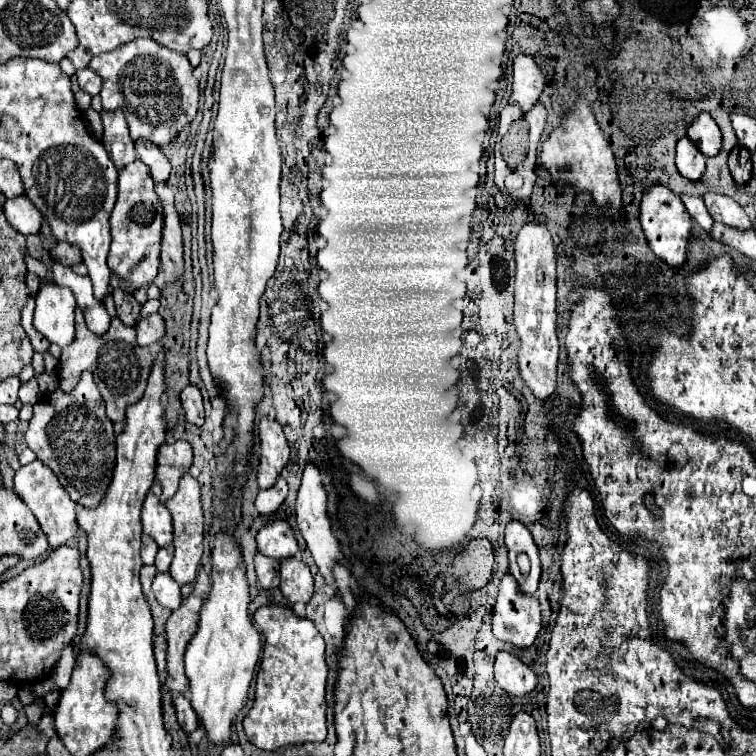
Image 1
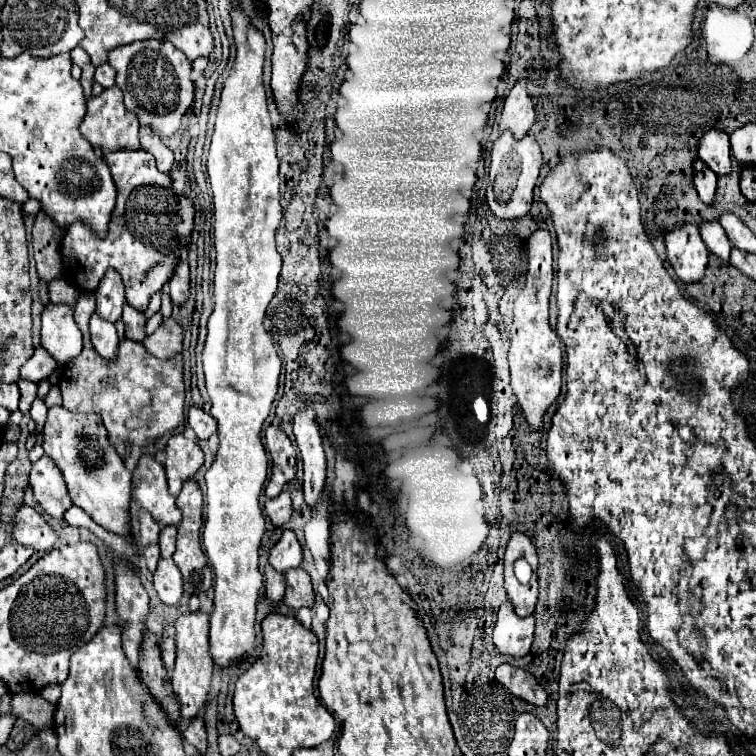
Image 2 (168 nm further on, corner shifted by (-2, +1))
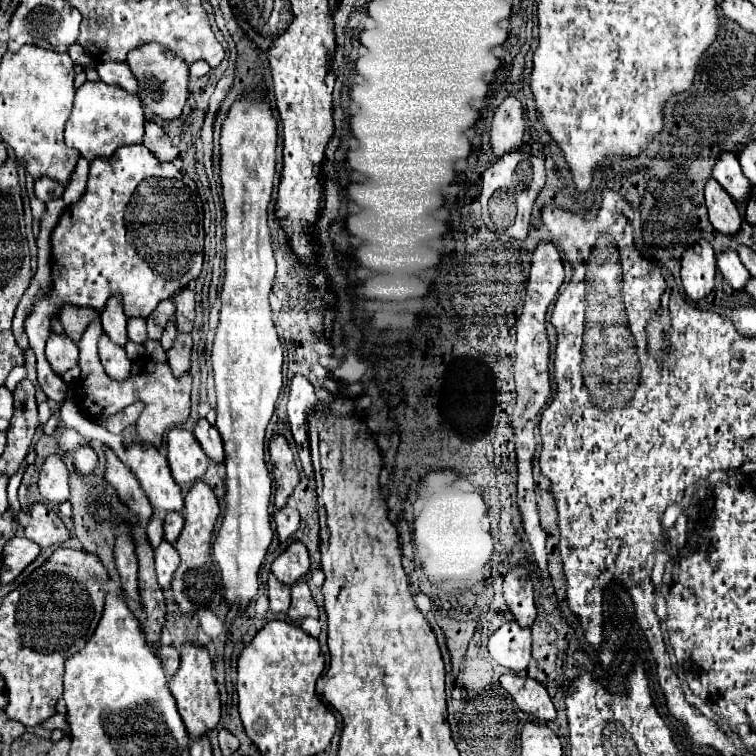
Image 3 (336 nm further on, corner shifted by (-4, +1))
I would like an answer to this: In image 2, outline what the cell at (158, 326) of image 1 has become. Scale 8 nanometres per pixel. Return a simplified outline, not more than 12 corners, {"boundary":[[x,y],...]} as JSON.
{"boundary":[[167,318],[143,346],[157,358],[181,352],[181,326]]}

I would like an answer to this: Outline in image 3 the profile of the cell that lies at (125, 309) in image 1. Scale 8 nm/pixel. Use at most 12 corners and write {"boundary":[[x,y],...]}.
{"boundary":[[129,318],[127,332],[129,340],[143,344],[147,340],[145,320]]}

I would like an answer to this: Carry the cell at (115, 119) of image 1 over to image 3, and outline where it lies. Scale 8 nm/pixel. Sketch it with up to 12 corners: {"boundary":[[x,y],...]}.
{"boundary":[[85,82],[65,142],[87,160],[143,140],[139,96]]}

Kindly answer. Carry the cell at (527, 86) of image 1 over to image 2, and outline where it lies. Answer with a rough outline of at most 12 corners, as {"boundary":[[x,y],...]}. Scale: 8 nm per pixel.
{"boundary":[[525,78],[505,100],[499,128],[523,138],[535,122]]}

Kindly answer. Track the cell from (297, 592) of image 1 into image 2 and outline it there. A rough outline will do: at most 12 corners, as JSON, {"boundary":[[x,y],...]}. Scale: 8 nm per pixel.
{"boundary":[[303,568],[285,572],[283,602],[293,610],[311,608],[315,594]]}

